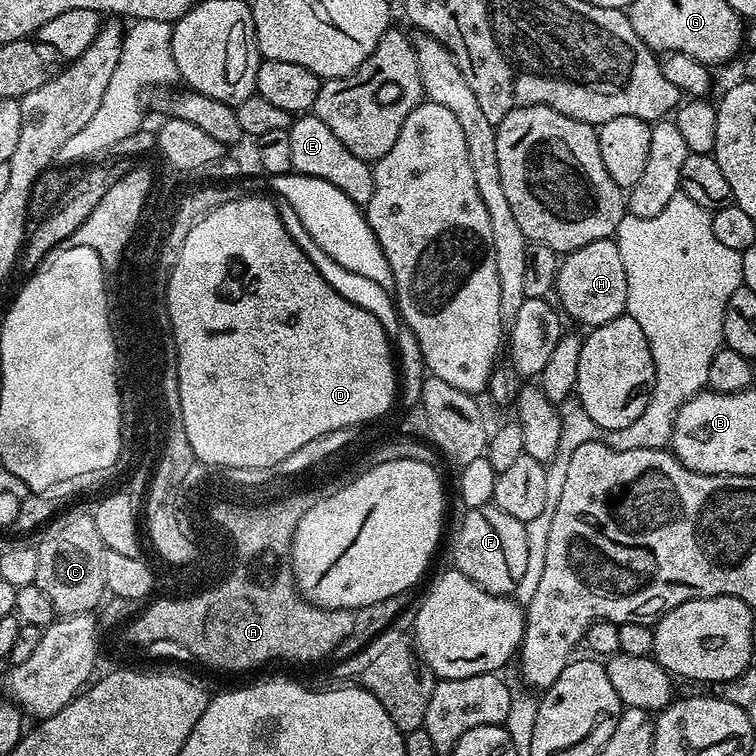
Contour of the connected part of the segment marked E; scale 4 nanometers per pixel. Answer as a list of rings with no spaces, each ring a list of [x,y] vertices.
[[[314,114],[297,115],[288,133],[293,173],[330,182],[330,186],[342,190],[346,198],[361,206],[367,206],[376,189],[369,161],[350,154],[350,150],[346,150],[346,146],[342,146],[342,142],[338,142],[338,137],[330,131],[330,126],[326,126],[326,122],[322,122]]]

